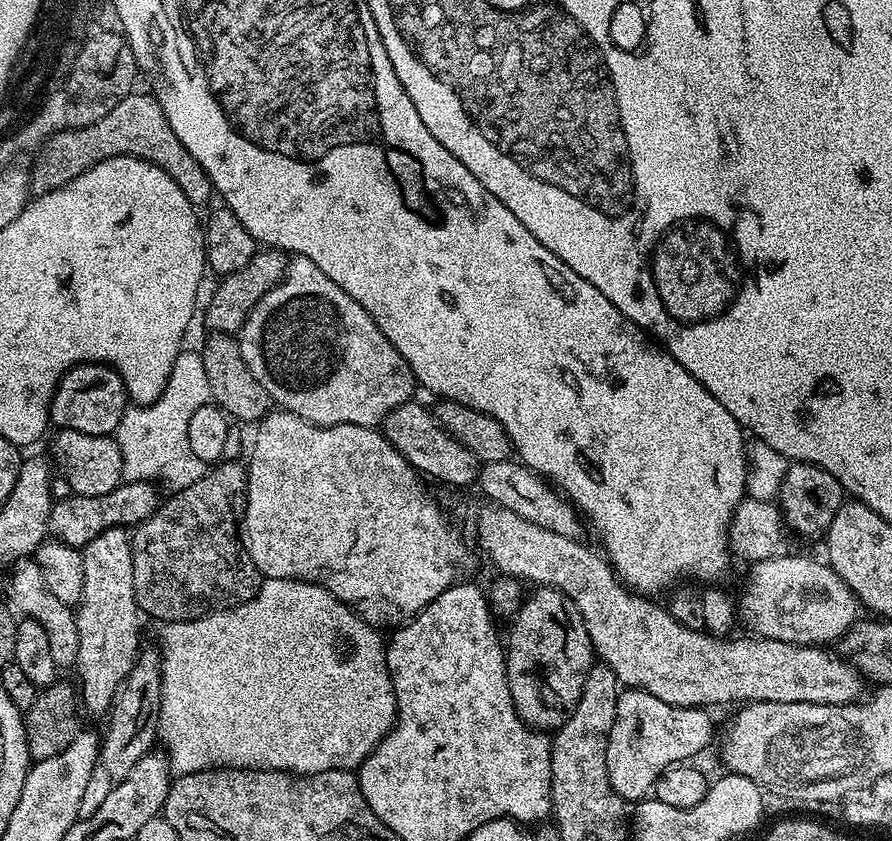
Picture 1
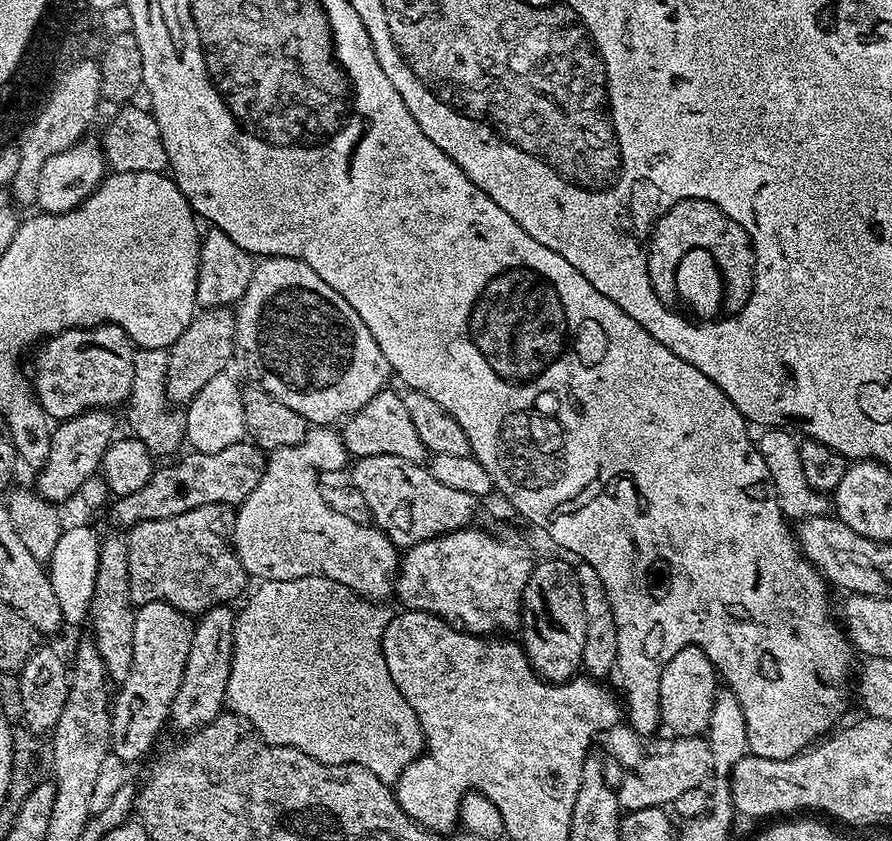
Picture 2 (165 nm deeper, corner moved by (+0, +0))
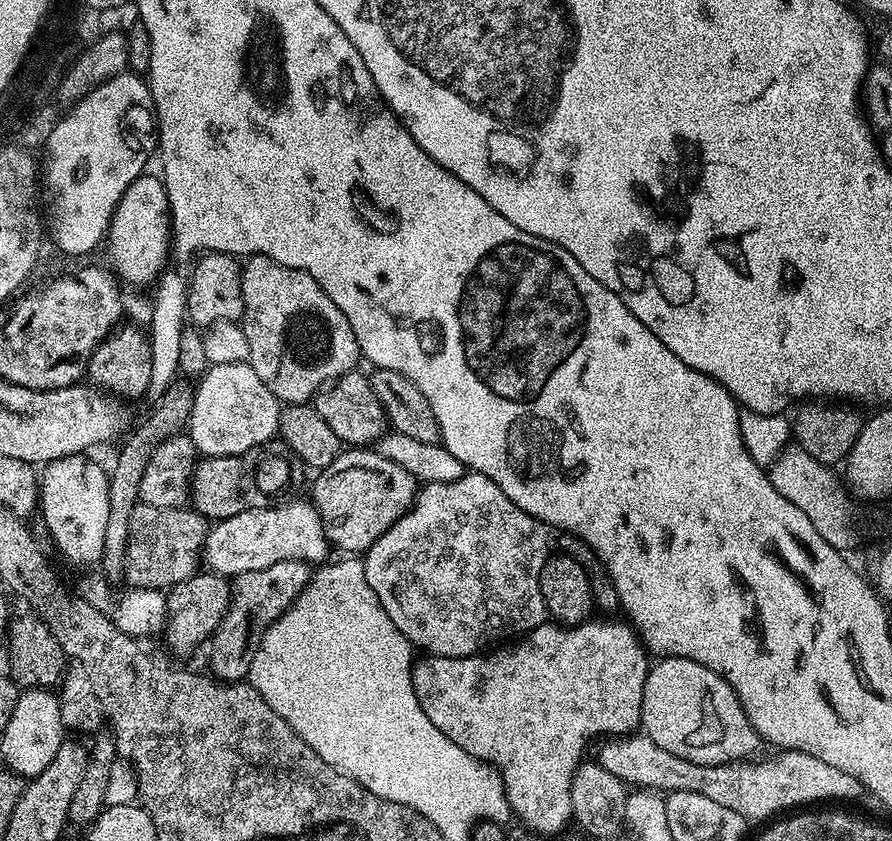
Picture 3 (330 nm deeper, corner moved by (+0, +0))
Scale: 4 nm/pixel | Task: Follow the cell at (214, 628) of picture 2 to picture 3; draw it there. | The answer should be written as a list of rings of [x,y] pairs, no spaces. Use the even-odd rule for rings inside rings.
[[[287,560],[274,562],[274,566],[266,570],[246,570],[246,574],[231,577],[228,609],[207,645],[211,675],[215,679],[221,682],[247,681],[254,654],[266,630],[296,601],[298,594],[312,581],[312,573],[313,569],[303,560]]]

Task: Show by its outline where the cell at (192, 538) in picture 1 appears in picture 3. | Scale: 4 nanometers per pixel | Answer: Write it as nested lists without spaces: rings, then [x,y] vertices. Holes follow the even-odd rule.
[[[146,503],[134,506],[134,514],[130,514],[130,534],[128,549],[124,563],[123,579],[134,588],[158,588],[167,590],[186,578],[196,575],[202,564],[204,540],[208,537],[210,524],[204,516],[191,507],[159,508]]]

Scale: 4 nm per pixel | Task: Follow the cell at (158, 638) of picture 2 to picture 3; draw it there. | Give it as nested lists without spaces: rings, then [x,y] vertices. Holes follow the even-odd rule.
[[[211,570],[197,571],[196,575],[167,589],[168,622],[164,625],[162,640],[180,656],[194,651],[200,643],[203,645],[222,622],[231,593],[229,581]]]

